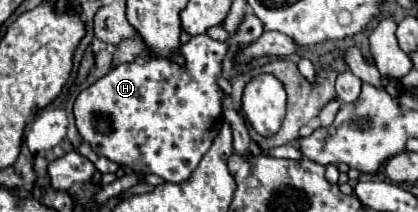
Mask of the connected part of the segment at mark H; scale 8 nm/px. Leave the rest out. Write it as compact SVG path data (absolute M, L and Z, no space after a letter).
M194 35L188 43L180 43L180 53L184 57L182 65L168 57L150 57L144 65L116 65L110 73L84 89L74 101L76 127L84 143L88 143L98 155L104 155L138 175L154 173L168 183L190 179L222 127L222 101L226 93L218 85L218 79L222 75L222 59L226 51L228 43L212 41L208 35Z

